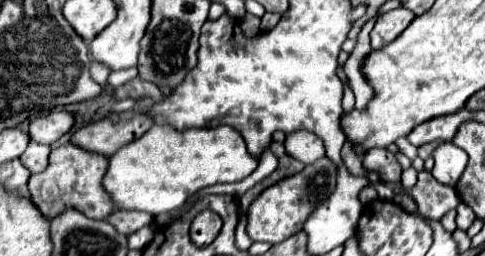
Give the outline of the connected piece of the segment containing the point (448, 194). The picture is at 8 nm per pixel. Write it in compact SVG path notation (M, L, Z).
M419 171L419 181L415 189L407 189L406 192L402 192L400 184L394 188L394 193L411 193L420 214L431 217L431 219L441 219L449 209L455 209L461 203L457 193L449 189L447 185L437 183L429 171Z

